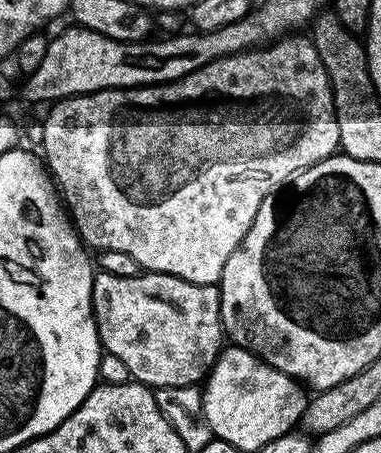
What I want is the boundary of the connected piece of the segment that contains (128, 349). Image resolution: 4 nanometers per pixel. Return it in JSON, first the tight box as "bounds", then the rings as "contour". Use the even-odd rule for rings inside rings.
{"bounds":[91,270,225,390],"contour":[[[99,270],[95,272],[91,291],[91,310],[95,313],[102,351],[113,358],[121,358],[121,362],[129,366],[131,380],[145,384],[152,390],[198,385],[215,365],[225,344],[221,298],[214,284],[185,282],[180,276],[170,276],[164,272],[143,270],[138,276],[118,276]]]}

